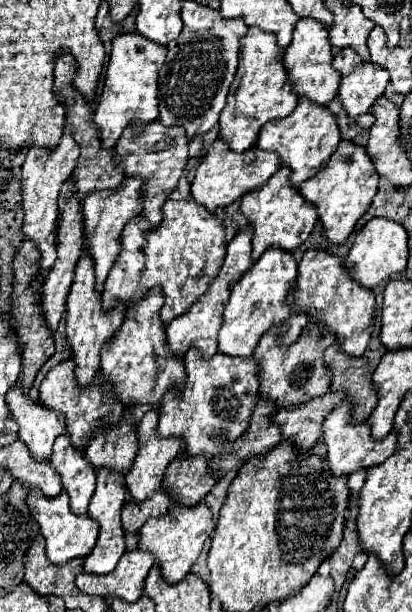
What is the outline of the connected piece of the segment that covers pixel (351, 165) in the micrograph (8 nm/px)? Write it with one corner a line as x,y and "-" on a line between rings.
340,141
328,165
300,187
300,195
318,211
318,221
322,223
324,237
334,245
346,243
356,227
356,221
368,211
376,191
378,173
374,171
370,157
366,155
366,151
362,151
360,145
354,145
350,141

